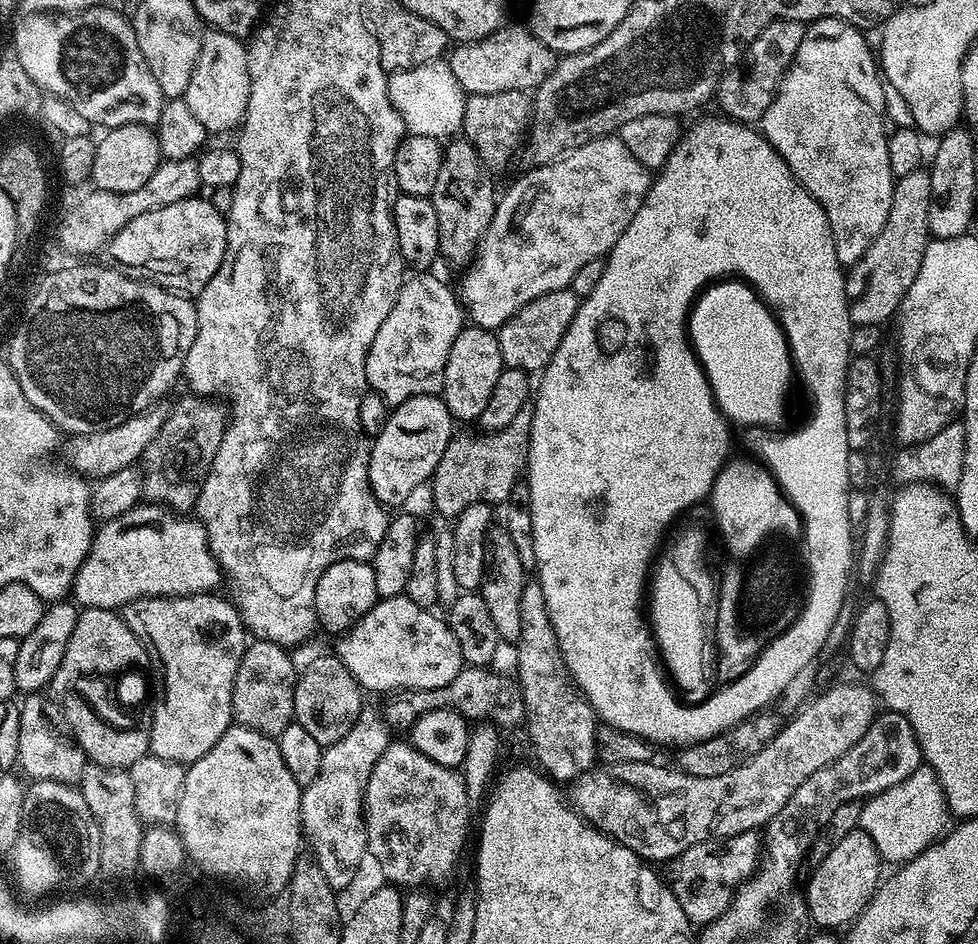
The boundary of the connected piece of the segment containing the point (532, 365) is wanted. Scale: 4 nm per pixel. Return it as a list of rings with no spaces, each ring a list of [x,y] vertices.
[[[570,288],[562,291],[551,291],[526,306],[497,329],[499,350],[505,367],[520,369],[527,374],[543,371],[545,365],[552,360],[566,330],[577,313],[579,297]]]

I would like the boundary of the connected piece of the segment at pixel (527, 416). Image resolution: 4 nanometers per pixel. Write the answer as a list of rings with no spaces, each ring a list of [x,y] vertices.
[[[531,403],[524,404],[504,429],[485,431],[480,436],[453,435],[430,481],[432,504],[442,515],[455,518],[466,510],[466,506],[499,506],[511,497],[516,485],[521,483],[528,462],[532,409]]]

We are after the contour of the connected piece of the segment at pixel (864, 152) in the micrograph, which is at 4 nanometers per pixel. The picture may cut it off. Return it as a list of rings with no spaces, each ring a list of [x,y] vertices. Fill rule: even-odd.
[[[822,18],[807,25],[802,38],[802,46],[798,46],[796,57],[792,59],[792,64],[783,80],[780,81],[780,88],[776,92],[774,102],[770,110],[766,110],[762,121],[762,135],[772,143],[772,148],[786,162],[786,166],[796,176],[797,182],[812,195],[822,206],[822,210],[828,219],[828,225],[834,238],[834,250],[838,254],[838,262],[841,266],[851,266],[866,254],[870,242],[882,234],[882,226],[886,226],[886,214],[890,214],[890,202],[892,201],[892,185],[894,177],[890,170],[890,154],[888,153],[889,133],[884,132],[886,117],[882,98],[882,75],[878,67],[877,57],[868,49],[868,44],[864,41],[865,33],[856,28],[850,22],[839,20],[838,18]]]

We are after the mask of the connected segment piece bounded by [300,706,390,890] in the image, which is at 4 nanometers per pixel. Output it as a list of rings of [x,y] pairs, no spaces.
[[[361,707],[354,726],[338,742],[327,745],[322,754],[322,770],[314,782],[303,785],[300,794],[300,826],[303,839],[333,890],[344,888],[366,860],[368,831],[364,829],[364,791],[370,774],[390,743],[390,729],[383,715]]]

